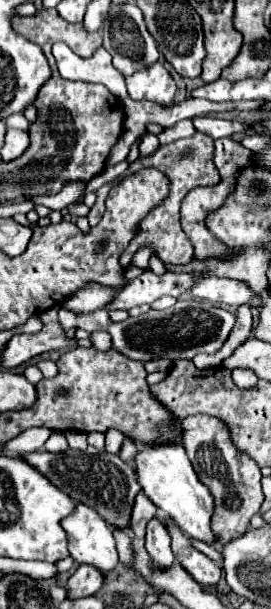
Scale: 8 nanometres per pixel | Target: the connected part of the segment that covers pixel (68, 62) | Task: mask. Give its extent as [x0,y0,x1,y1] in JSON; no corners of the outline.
[52,43,128,99]

